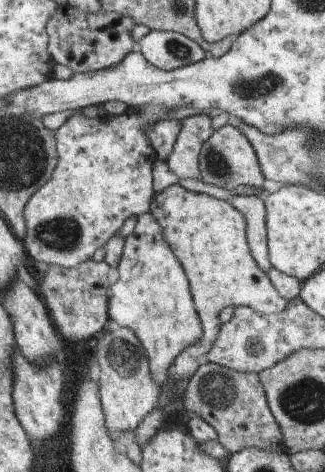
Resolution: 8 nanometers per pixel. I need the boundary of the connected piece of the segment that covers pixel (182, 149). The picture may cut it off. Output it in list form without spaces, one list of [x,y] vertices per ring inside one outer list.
[[[198,114],[182,121],[182,128],[175,142],[174,152],[165,160],[171,171],[180,180],[197,179],[202,181],[200,158],[203,146],[214,133],[212,115]]]

